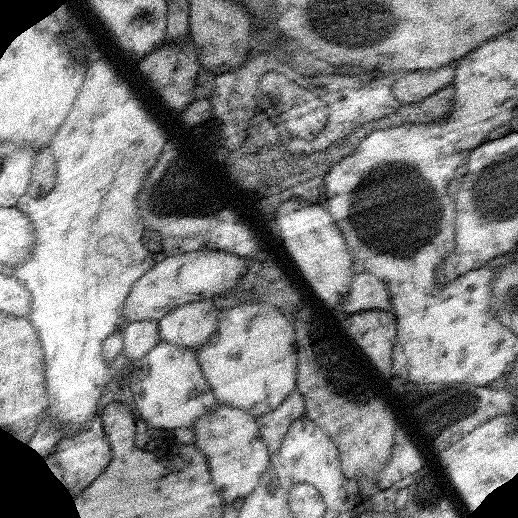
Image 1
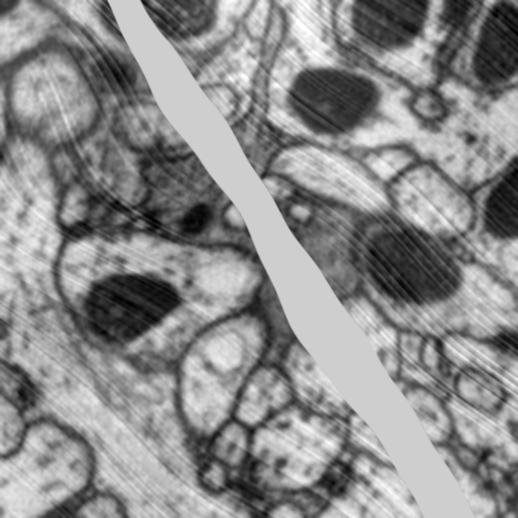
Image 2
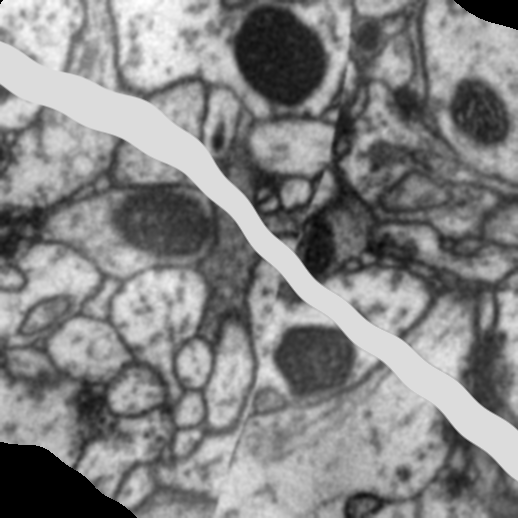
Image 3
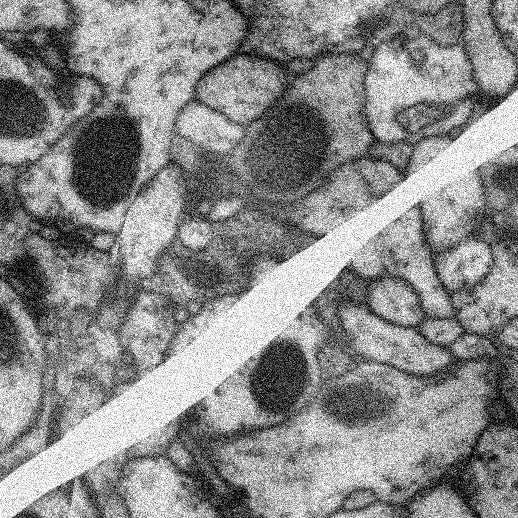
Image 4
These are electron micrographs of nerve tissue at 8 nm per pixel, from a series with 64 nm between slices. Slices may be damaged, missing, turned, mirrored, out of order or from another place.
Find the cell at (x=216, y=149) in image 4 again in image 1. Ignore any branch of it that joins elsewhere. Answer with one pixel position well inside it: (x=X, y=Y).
(x=367, y=292)

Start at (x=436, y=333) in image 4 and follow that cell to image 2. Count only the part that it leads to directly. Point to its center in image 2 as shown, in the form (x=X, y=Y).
(x=231, y=445)

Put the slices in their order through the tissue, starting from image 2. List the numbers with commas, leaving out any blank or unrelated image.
2, 1, 3, 4

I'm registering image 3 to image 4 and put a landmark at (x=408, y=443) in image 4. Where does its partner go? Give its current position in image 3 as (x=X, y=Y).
(x=293, y=507)

